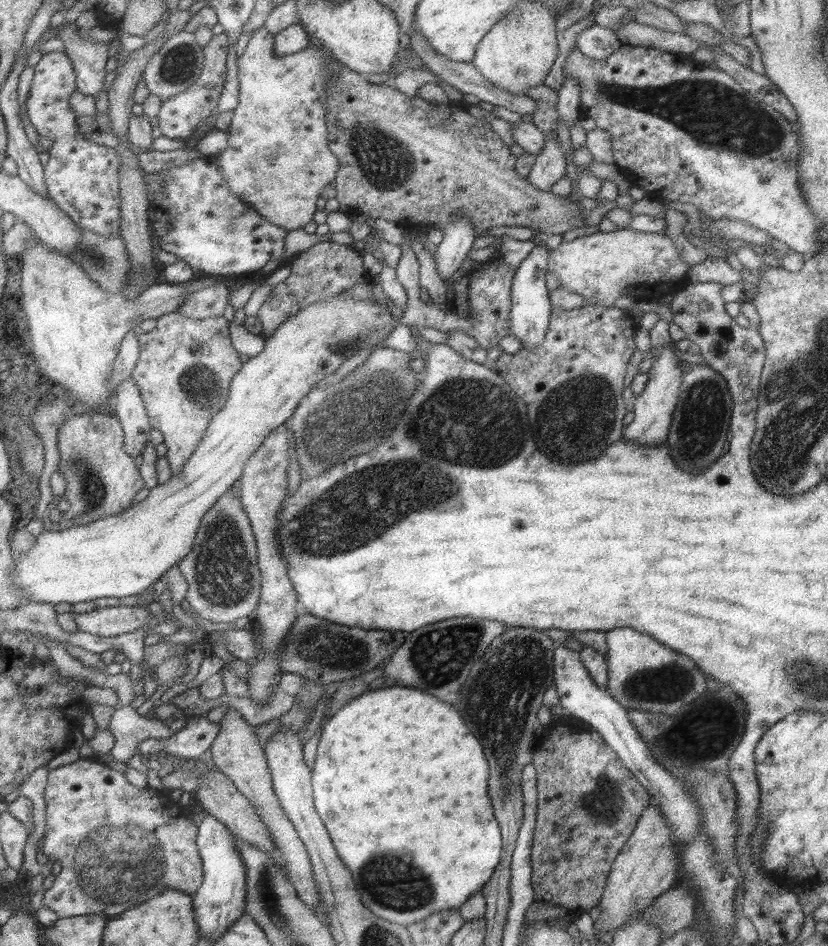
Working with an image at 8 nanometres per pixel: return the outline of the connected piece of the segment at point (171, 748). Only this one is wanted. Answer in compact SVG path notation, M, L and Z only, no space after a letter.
M202 715L188 716L186 725L166 739L148 738L138 748L139 755L154 755L159 751L170 755L194 759L201 756L218 733L217 723L209 721Z

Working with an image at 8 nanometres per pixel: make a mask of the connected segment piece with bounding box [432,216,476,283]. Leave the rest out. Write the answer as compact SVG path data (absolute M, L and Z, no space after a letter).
M458 216L441 230L442 239L432 258L437 276L447 283L460 267L476 236L468 220L462 216Z

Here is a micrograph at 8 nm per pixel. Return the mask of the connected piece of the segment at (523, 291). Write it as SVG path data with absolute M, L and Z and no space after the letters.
M536 243L526 254L526 257L518 264L514 276L511 279L509 307L509 332L521 342L522 348L537 348L538 344L547 334L549 316L552 306L549 302L549 294L545 287L545 273L549 251L543 243Z

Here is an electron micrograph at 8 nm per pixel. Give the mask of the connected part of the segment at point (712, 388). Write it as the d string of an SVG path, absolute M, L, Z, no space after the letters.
M707 365L692 366L682 374L677 403L672 412L666 443L671 456L685 472L696 473L714 461L723 450L725 435L730 431L732 398L725 379Z

